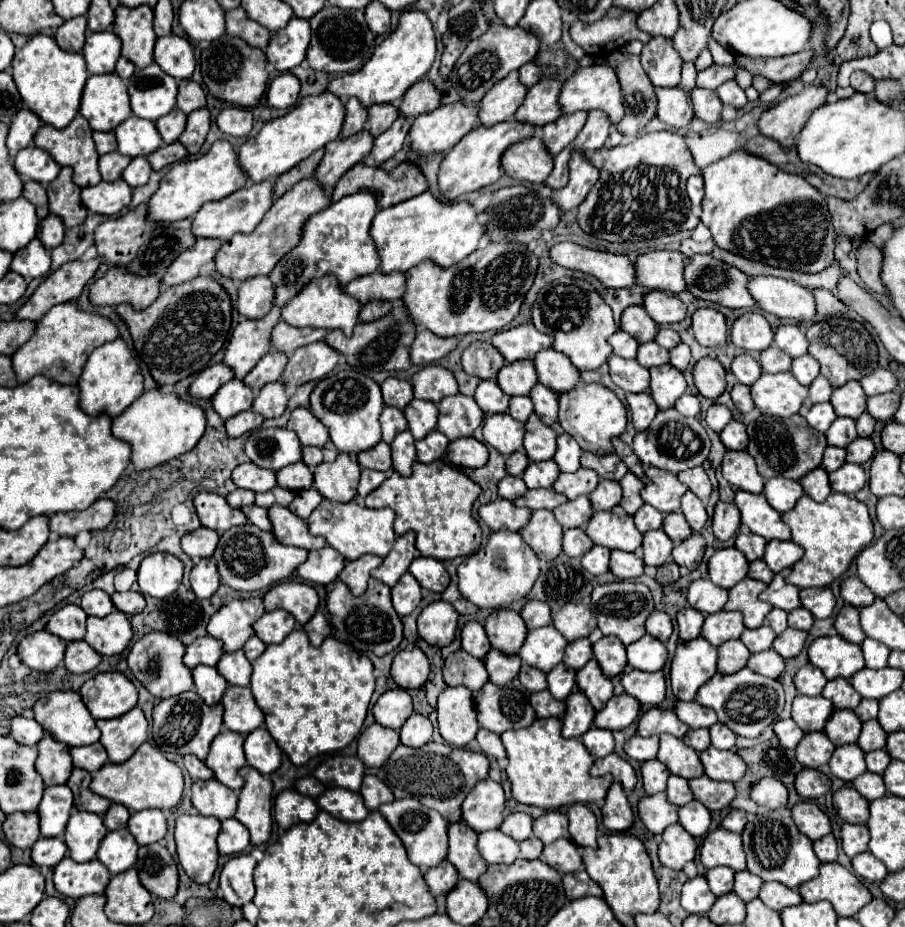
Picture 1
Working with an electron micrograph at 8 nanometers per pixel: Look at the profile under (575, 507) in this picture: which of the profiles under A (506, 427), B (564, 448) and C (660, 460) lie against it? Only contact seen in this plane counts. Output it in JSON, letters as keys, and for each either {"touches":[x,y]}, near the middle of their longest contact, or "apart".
{"A":"apart","B":"apart","C":"apart"}

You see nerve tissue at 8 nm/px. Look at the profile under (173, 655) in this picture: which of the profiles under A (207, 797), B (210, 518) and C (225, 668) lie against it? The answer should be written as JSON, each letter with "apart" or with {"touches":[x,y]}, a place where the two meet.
{"A":"apart","B":"apart","C":"apart"}

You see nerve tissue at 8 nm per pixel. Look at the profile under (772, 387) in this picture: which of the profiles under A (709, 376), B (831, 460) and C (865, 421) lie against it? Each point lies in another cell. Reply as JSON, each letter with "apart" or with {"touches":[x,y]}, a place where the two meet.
{"A":"apart","B":"apart","C":"apart"}

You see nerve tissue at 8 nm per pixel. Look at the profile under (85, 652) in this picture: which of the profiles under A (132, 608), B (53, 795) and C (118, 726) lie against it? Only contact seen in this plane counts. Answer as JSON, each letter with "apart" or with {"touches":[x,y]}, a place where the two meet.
{"A":"apart","B":"apart","C":"apart"}

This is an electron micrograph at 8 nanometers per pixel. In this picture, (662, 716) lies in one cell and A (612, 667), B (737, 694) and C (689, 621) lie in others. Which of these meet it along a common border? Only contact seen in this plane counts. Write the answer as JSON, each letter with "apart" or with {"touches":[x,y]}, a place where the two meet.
{"A":"apart","B":"apart","C":"apart"}

